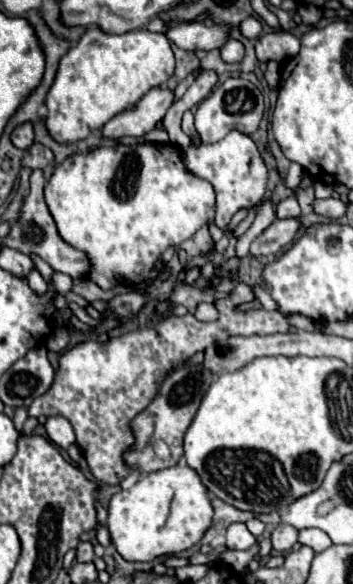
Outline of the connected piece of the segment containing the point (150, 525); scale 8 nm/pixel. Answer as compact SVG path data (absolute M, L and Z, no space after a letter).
M174 465L144 475L126 491L112 495L108 505L108 531L114 547L126 561L154 561L196 545L212 525L210 493L196 469Z

